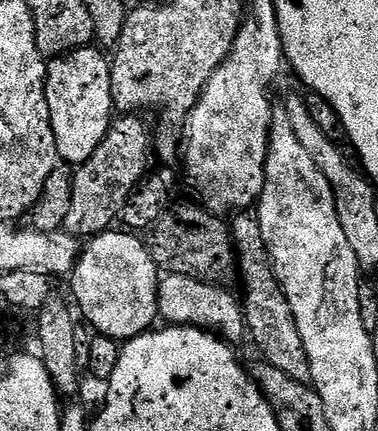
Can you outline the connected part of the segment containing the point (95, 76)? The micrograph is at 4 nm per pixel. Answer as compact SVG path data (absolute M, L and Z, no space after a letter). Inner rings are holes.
M92 46L77 48L75 52L53 59L49 64L52 65L48 68L48 77L42 80L46 128L50 133L55 155L60 155L71 166L79 166L88 161L94 150L98 150L108 134L108 111L111 113L114 108L110 64L105 53Z

